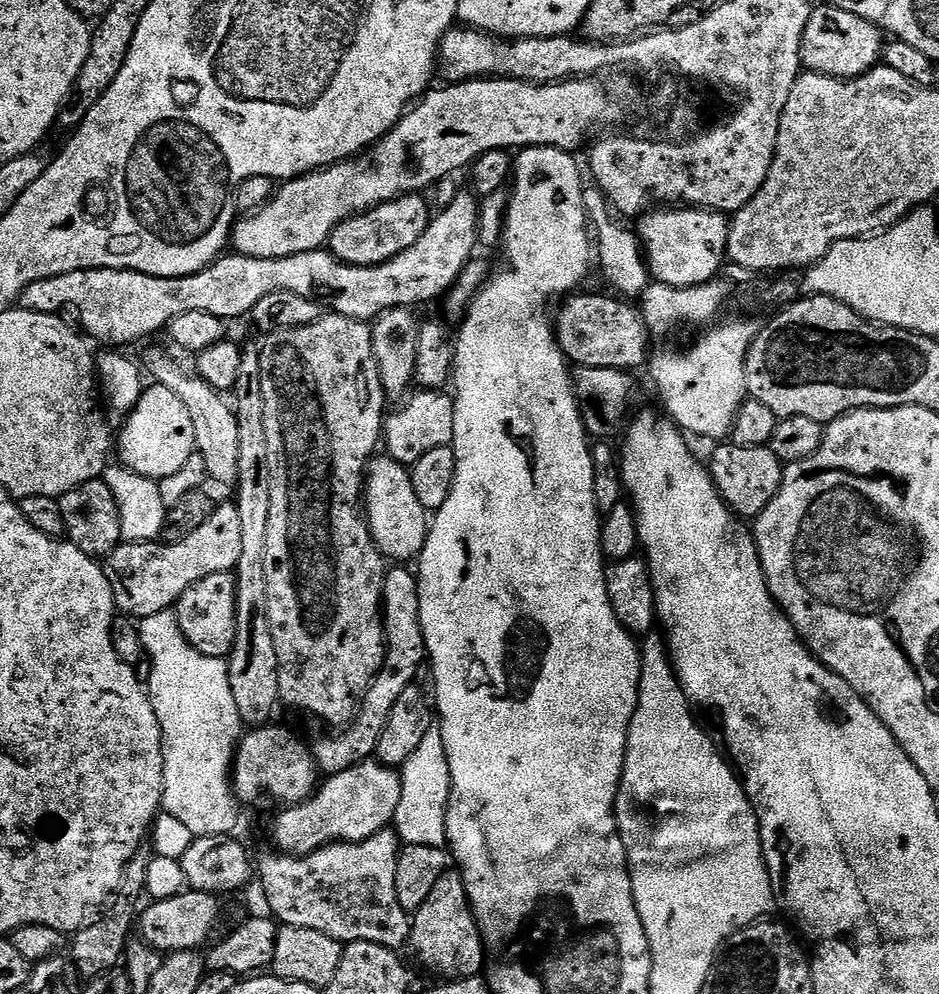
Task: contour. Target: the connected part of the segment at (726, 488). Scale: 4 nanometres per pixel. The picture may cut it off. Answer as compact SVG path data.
M720 442L713 448L716 449L712 452L712 461L709 459L706 467L712 476L714 486L720 492L720 497L727 502L737 517L748 522L755 521L778 494L782 486L785 465L767 446L751 448L731 442Z

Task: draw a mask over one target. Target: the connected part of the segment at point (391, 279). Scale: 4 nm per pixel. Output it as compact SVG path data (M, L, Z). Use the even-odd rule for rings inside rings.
M462 190L450 206L439 209L429 219L418 242L402 254L372 266L347 264L333 252L315 248L282 258L224 254L202 270L178 278L162 278L125 268L83 268L28 284L18 304L27 312L53 314L63 313L63 308L73 308L80 319L79 327L93 341L104 344L100 346L136 344L155 332L163 333L174 318L194 310L231 322L239 316L247 317L266 294L274 292L309 296L335 315L371 322L391 308L412 308L447 297L462 270L474 259L472 251L478 248L480 205L481 201L471 191Z

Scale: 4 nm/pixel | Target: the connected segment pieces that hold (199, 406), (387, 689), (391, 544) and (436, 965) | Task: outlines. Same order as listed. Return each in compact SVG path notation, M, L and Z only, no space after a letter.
M152 348L148 352L148 357L142 360L143 367L146 369L147 375L153 381L162 386L166 386L166 390L171 390L182 403L185 404L186 410L190 410L190 418L194 421L194 438L196 439L196 452L204 459L204 468L217 480L220 484L235 485L238 478L238 422L236 421L236 413L233 405L223 400L225 398L214 386L208 385L200 375L187 372L174 357L168 352L163 352L160 348Z
M392 566L384 573L384 634L388 652L384 656L384 668L376 675L376 681L368 687L364 700L355 720L347 725L337 736L324 736L317 744L311 745L312 754L316 758L319 771L324 774L341 772L350 766L359 764L361 760L369 759L378 746L378 738L382 738L382 730L390 718L390 710L394 710L394 702L398 702L402 690L417 679L416 671L426 664L426 649L424 647L424 631L420 625L420 581L417 573L408 566Z
M387 454L377 455L368 465L363 501L380 553L392 562L415 561L428 537L430 513L418 502L418 494L414 494L411 471Z
M449 868L438 878L429 897L413 913L411 921L406 946L418 965L432 972L450 974L449 976L474 974L480 970L478 968L484 960L483 951L486 950L484 938L472 912L464 879L457 869Z

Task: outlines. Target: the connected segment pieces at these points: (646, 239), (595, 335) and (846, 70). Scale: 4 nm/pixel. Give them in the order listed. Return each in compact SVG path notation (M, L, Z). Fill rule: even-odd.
M660 206L645 211L638 223L644 259L648 261L648 271L655 283L675 288L710 284L717 279L716 271L726 264L730 220L725 213L691 206Z
M572 294L563 301L560 313L555 313L554 327L556 341L564 351L564 357L576 366L606 366L633 370L640 363L647 361L648 336L650 329L644 323L643 316L631 303L608 296L580 296ZM624 303L624 304L623 304Z
M825 3L821 8L813 7L810 22L802 34L801 65L807 71L817 72L823 76L837 76L839 80L853 80L881 63L882 51L881 29L858 18L858 14L849 14L847 10L838 10Z

